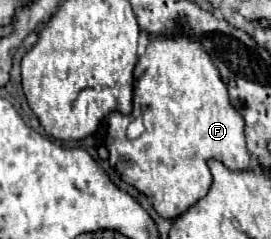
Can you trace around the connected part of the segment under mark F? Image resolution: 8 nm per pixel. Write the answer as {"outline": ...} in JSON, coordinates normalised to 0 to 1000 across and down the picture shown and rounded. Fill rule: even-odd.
{"outline":[[[646,88],[661,138],[624,155],[609,138],[550,163],[535,222],[513,238],[498,280],[498,406],[491,431],[542,439],[528,464],[535,556],[506,582],[469,582],[469,523],[491,481],[454,481],[417,464],[402,481],[402,540],[387,573],[387,607],[402,623],[402,682],[432,707],[446,749],[520,808],[542,816],[557,858],[594,908],[653,908],[690,883],[712,849],[771,799],[771,707],[764,665],[808,665],[838,707],[882,715],[919,707],[919,632],[904,607],[904,515],[897,481],[852,439],[838,406],[838,356],[815,331],[808,289],[793,289],[793,255],[749,205],[742,163],[705,130],[675,121],[683,96]]]}

